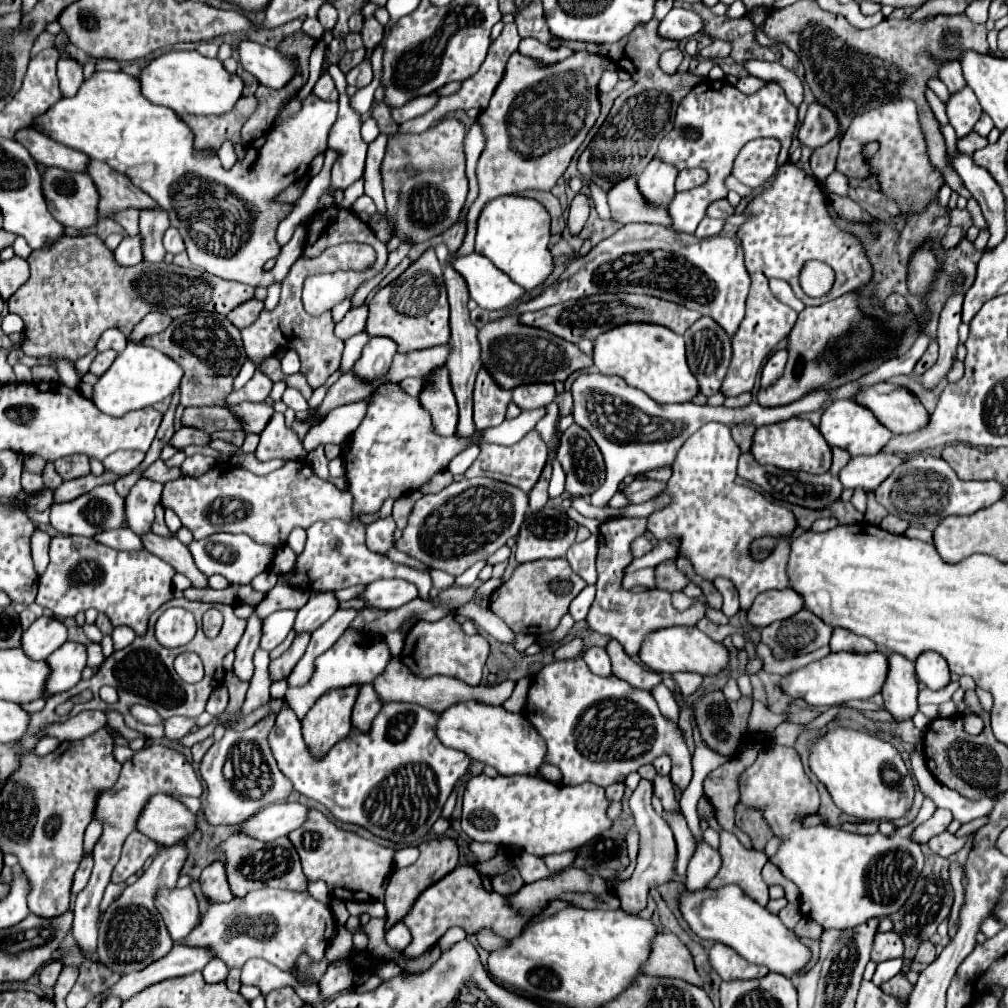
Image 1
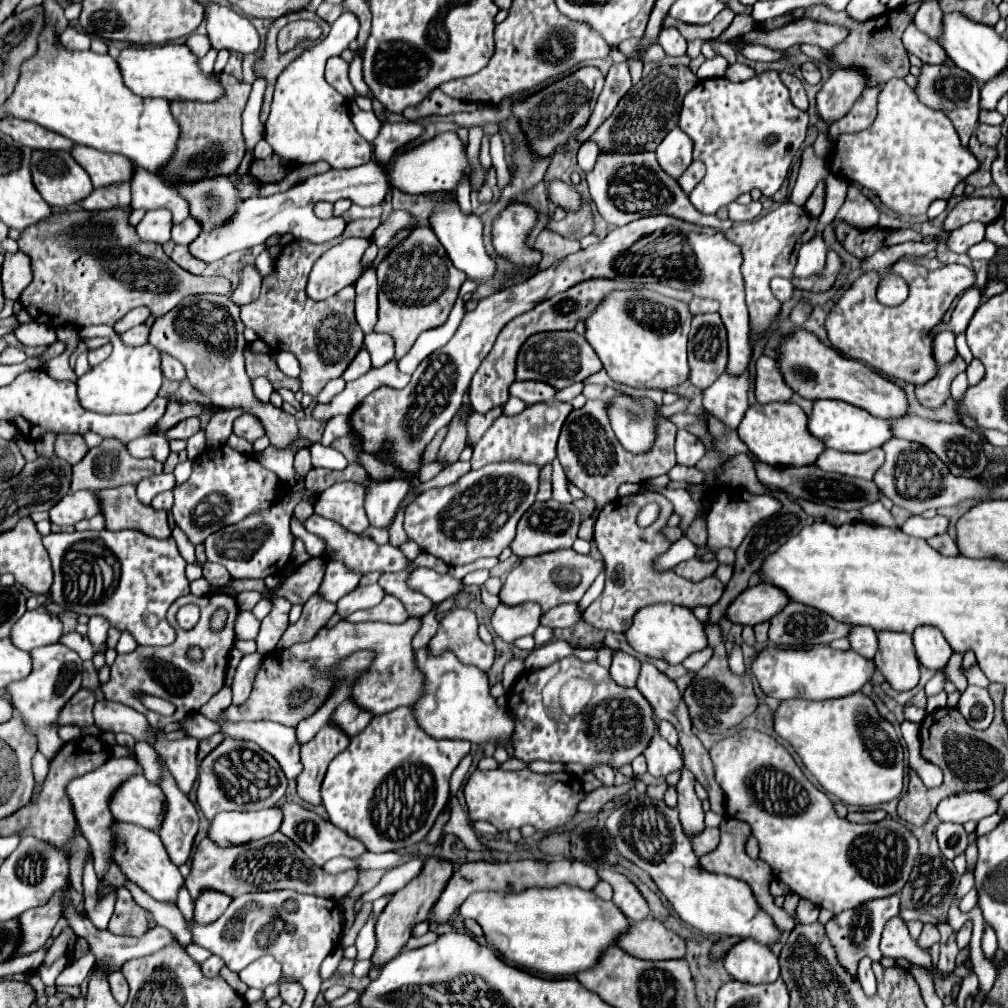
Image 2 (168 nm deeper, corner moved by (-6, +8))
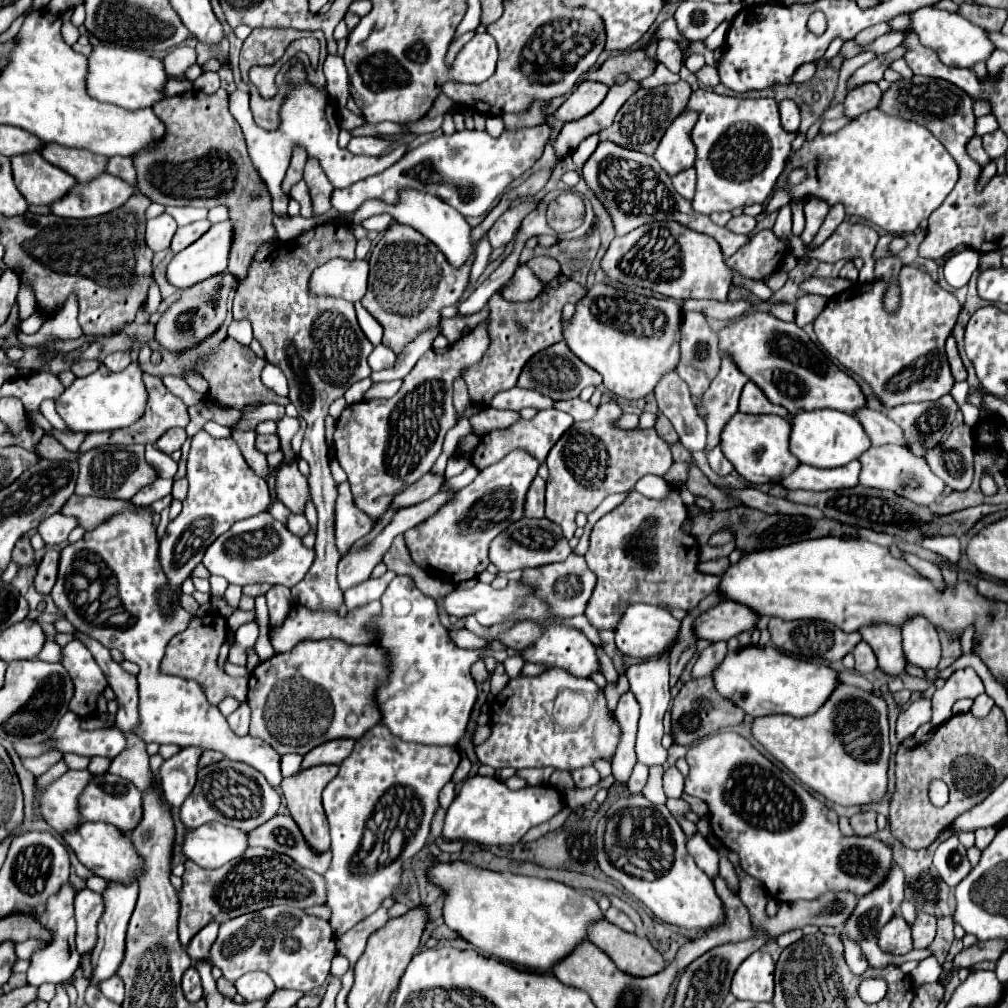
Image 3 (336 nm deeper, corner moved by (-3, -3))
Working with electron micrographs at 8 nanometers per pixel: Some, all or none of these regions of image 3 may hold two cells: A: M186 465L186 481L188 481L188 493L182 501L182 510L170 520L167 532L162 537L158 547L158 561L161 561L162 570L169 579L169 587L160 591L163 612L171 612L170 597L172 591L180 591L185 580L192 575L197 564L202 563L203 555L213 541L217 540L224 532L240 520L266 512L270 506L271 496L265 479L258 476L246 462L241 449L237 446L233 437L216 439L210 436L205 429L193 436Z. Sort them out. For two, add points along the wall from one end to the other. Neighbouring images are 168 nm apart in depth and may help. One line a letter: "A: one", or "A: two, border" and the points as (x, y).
A: one

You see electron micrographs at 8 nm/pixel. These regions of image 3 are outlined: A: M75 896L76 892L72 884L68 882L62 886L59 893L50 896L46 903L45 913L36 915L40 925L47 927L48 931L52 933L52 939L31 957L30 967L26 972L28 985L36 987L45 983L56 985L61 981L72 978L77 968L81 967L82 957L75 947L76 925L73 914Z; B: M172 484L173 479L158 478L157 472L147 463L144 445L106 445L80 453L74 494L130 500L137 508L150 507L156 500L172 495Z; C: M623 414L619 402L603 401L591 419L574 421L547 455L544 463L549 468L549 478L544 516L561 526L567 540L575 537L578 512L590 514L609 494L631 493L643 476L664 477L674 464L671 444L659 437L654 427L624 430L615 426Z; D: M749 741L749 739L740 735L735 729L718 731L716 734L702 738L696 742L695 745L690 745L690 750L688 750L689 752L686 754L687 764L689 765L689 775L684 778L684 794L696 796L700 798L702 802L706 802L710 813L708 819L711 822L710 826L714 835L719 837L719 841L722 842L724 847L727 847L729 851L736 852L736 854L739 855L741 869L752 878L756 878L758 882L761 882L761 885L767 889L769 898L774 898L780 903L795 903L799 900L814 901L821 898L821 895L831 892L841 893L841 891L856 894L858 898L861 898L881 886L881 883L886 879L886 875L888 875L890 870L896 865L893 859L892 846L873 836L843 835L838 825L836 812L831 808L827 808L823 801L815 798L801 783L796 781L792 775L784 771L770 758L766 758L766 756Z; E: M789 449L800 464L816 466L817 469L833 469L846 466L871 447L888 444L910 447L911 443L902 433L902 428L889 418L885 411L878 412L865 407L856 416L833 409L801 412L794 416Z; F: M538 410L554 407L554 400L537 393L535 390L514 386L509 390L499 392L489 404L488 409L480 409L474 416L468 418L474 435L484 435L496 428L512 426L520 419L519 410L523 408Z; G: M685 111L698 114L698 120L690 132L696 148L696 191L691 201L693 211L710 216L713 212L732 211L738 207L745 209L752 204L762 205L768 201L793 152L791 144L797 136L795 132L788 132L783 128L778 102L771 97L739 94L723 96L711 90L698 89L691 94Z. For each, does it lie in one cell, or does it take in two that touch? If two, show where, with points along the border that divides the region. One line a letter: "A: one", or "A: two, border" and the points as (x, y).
A: one
B: two, border (157, 476), (151, 483), (145, 485), (131, 500)
C: one
D: one
E: two, border (856, 416), (856, 420), (868, 436), (872, 446)
F: two, border (489, 406), (503, 409), (517, 411)
G: one

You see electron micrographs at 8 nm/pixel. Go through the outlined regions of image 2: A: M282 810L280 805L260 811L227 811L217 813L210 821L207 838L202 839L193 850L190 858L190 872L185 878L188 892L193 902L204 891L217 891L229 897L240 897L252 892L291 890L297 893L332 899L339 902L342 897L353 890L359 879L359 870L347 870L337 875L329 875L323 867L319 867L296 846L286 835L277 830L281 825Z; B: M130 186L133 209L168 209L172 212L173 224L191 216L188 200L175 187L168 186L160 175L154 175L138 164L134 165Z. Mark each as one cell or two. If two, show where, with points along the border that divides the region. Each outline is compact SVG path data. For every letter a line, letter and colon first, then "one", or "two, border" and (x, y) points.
A: two, border (276, 832), (244, 844), (227, 847), (214, 845), (207, 838)
B: one

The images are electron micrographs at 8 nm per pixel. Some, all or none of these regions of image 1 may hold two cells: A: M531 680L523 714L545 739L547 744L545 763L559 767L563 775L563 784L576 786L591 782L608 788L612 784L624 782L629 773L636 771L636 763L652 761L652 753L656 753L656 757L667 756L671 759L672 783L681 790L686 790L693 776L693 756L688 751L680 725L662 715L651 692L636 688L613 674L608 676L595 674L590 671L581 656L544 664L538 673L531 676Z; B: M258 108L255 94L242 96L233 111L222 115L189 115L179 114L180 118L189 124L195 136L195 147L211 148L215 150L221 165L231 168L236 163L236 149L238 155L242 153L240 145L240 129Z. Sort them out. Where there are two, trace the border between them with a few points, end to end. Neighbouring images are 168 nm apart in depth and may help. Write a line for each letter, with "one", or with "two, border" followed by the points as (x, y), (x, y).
A: one
B: two, border (236, 148), (234, 143), (227, 138), (216, 151)

